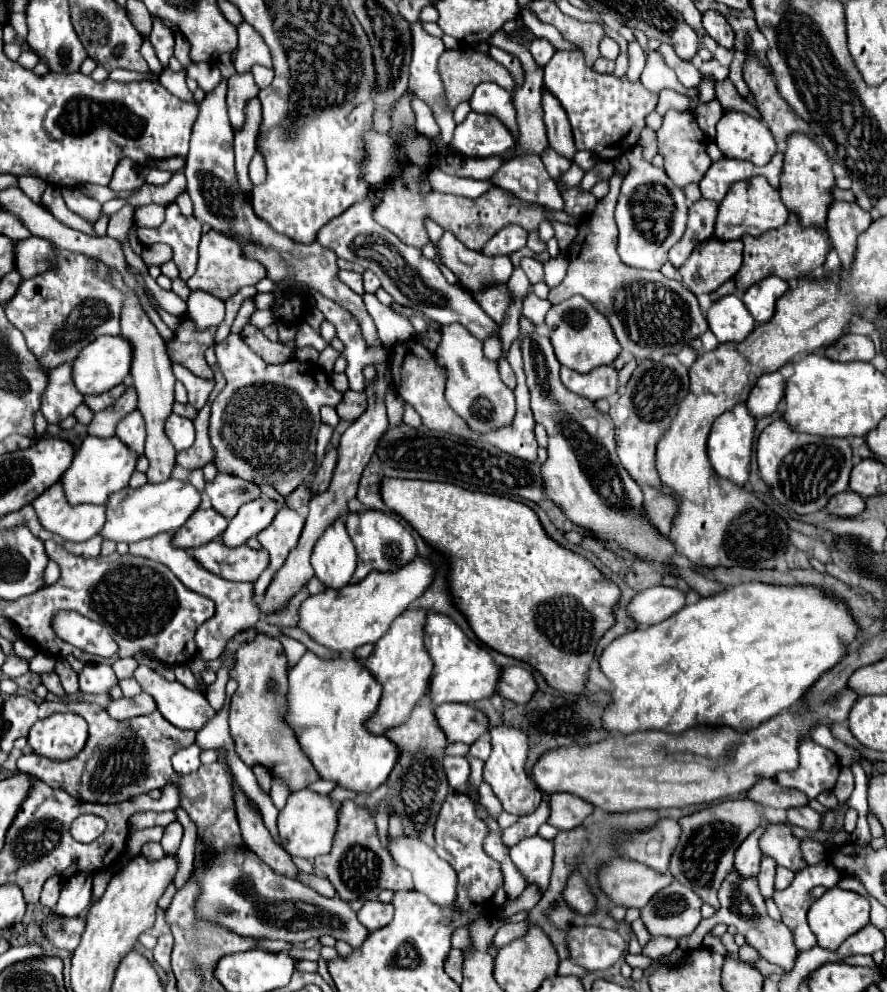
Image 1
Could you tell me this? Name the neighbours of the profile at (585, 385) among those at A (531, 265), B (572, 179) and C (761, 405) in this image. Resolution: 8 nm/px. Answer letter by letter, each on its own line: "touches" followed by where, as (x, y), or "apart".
A: apart
B: apart
C: apart

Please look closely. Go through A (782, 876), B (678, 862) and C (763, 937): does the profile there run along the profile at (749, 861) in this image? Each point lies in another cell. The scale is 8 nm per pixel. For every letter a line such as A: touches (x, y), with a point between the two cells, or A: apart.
A: apart
B: touches (742, 841)
C: touches (743, 874)

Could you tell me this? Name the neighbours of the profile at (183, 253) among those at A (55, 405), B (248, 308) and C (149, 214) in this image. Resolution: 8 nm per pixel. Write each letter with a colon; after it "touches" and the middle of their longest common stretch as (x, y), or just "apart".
A: apart
B: apart
C: touches (157, 226)

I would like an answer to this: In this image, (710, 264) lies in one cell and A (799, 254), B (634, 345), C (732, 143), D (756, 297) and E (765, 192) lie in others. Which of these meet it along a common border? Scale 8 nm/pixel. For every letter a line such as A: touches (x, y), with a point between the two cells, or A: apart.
A: touches (742, 258)
B: touches (687, 286)
C: apart
D: apart
E: touches (726, 239)

